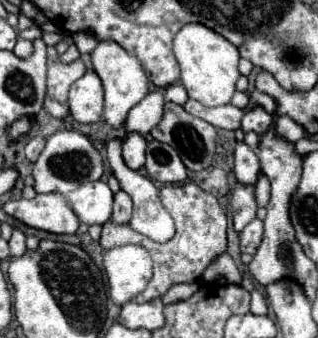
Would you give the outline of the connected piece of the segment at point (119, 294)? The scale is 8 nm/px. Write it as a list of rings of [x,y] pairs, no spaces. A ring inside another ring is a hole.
[[[117,246],[105,254],[105,272],[109,280],[111,300],[117,306],[131,302],[141,294],[153,276],[153,262],[141,246]]]

